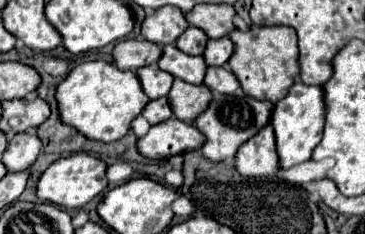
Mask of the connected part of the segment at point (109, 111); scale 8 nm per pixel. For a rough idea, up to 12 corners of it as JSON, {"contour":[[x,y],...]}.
{"contour":[[74,67],[56,89],[60,121],[112,143],[150,101],[132,71]]}

